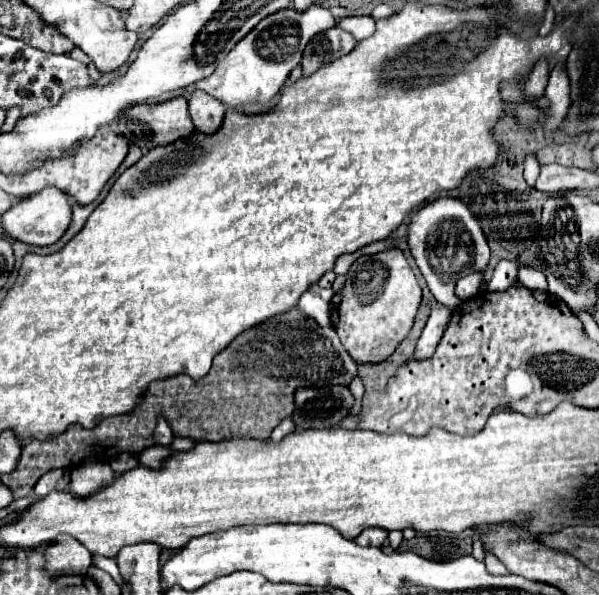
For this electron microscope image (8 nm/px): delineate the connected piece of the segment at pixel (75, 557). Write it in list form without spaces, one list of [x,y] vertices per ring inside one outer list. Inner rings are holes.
[[[62,536],[52,544],[48,544],[44,556],[46,556],[44,568],[50,576],[66,576],[66,574],[86,576],[88,568],[92,566],[92,554],[72,536]]]

